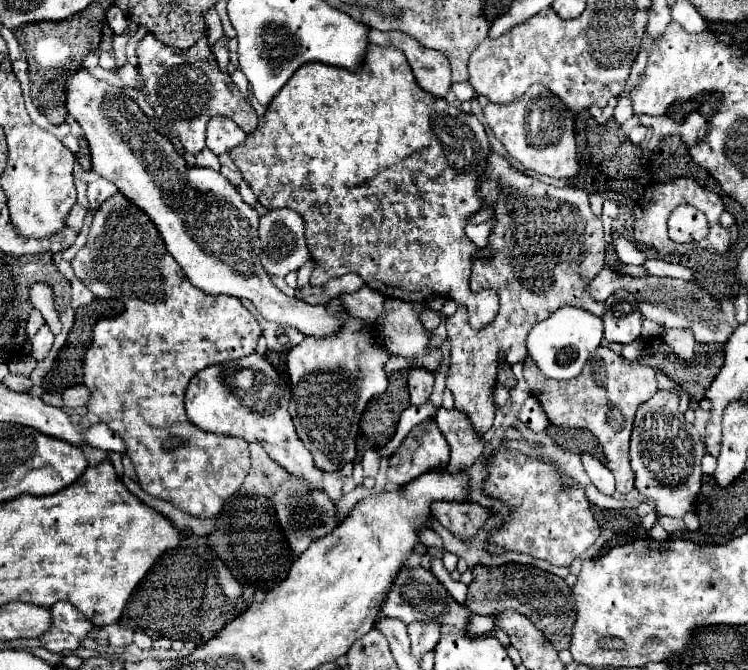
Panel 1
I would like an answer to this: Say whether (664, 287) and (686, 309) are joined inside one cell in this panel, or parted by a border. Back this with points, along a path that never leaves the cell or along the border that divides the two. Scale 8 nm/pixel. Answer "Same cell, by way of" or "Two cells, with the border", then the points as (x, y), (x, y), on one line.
Same cell, by way of (681, 294)

